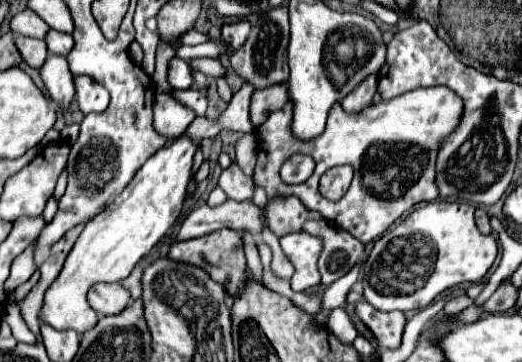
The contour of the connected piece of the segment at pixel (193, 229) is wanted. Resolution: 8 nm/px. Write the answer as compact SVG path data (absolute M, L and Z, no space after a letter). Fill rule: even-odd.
M226 200L222 206L214 208L208 204L198 206L186 216L174 242L206 236L220 228L232 228L236 232L250 230L256 238L260 238L262 232L260 208L254 202L236 202L236 200Z

